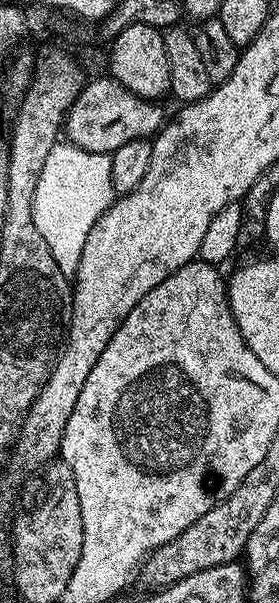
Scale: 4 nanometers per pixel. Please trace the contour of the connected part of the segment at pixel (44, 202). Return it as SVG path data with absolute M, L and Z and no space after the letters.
M66 140L49 152L33 192L33 224L37 232L41 232L41 240L45 240L53 260L57 260L57 268L61 268L67 279L74 279L89 232L93 232L97 220L101 220L116 197L109 154L85 152L85 148L77 148Z

